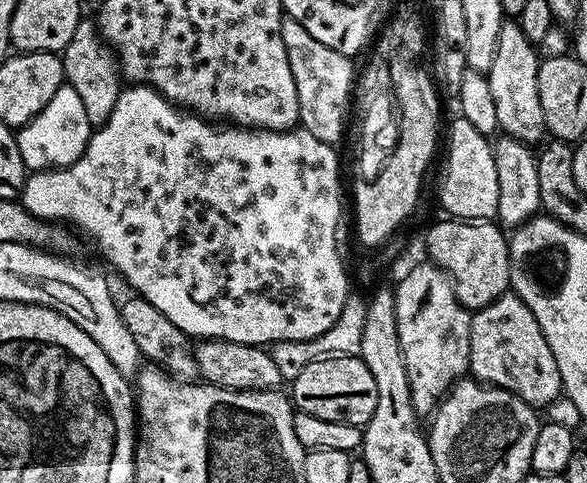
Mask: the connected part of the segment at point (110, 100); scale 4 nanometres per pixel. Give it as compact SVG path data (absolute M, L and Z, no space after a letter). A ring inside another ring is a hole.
M80 18L77 33L73 33L73 41L65 45L61 58L66 86L72 87L80 95L81 106L85 108L85 114L89 116L92 128L109 121L109 115L117 105L117 97L121 90L121 72L118 58L103 40L94 18Z

